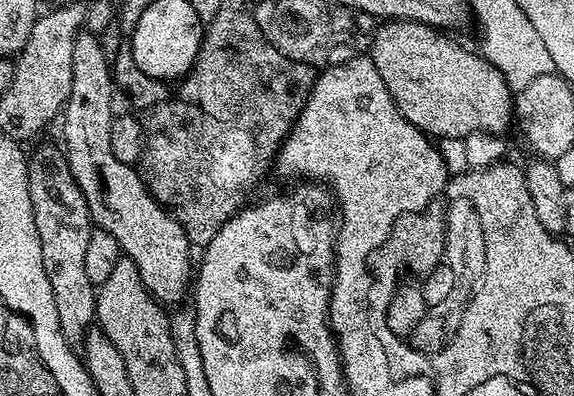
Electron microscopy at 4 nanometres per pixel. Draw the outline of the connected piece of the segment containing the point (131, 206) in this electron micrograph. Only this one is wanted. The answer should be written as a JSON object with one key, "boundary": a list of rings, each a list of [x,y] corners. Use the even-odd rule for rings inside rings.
{"boundary":[[[79,33],[74,40],[73,84],[70,85],[68,100],[62,109],[64,159],[67,160],[70,172],[86,200],[89,218],[99,229],[110,232],[110,236],[118,240],[123,257],[134,260],[134,265],[138,267],[138,276],[142,276],[142,284],[157,302],[161,304],[176,302],[183,296],[184,289],[186,291],[189,289],[190,279],[194,274],[194,262],[188,259],[188,253],[190,253],[188,237],[182,224],[178,224],[178,220],[154,200],[154,196],[140,178],[139,169],[135,165],[120,163],[114,156],[114,151],[110,146],[110,128],[114,117],[112,92],[114,93],[114,85],[110,58],[104,52],[103,41],[95,34]]]}

